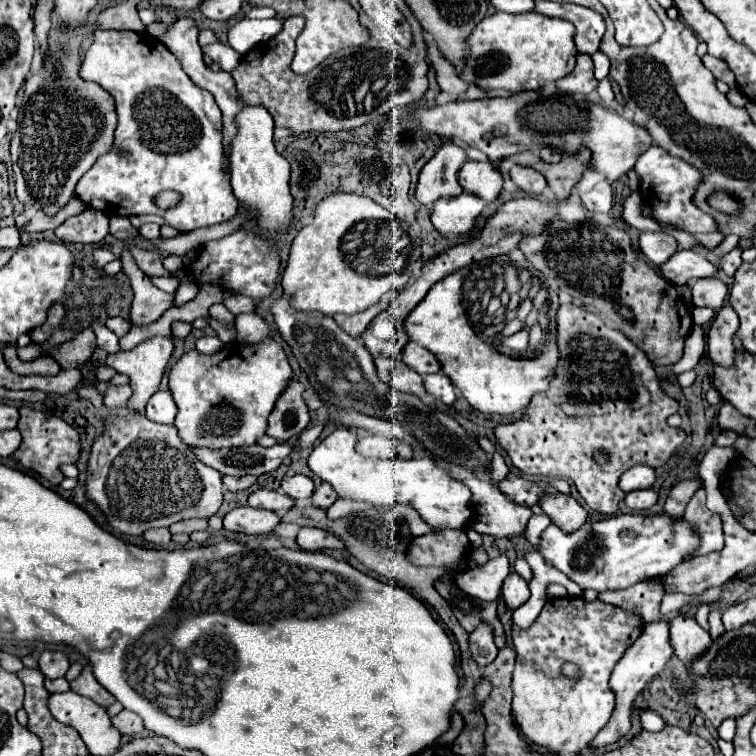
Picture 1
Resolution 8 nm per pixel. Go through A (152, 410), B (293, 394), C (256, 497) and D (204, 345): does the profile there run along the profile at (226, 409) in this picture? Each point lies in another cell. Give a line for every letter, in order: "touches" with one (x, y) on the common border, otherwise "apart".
A: touches (175, 405)
B: touches (274, 405)
C: apart
D: touches (208, 353)

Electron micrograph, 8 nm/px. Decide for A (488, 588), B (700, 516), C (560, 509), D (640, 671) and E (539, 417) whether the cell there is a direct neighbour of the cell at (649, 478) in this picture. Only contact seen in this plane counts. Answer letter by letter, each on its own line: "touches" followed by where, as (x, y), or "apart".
A: apart
B: apart
C: apart
D: apart
E: touches (628, 469)

